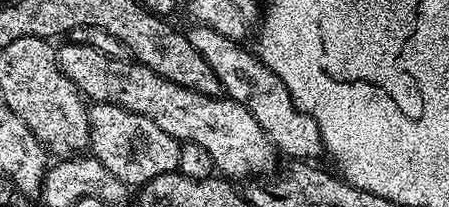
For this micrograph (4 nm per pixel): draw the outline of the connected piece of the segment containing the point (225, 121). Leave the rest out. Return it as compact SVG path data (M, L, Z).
M66 42L56 51L58 66L86 101L93 104L118 104L135 114L143 114L143 118L151 118L151 122L155 122L163 134L171 134L178 142L195 142L195 146L204 146L207 154L211 154L214 169L222 177L256 178L272 173L278 167L277 149L263 126L255 122L251 110L239 102L175 86L175 82L167 82L167 78L155 74L155 70L132 58L111 58L103 54L103 50L95 50L95 46Z

